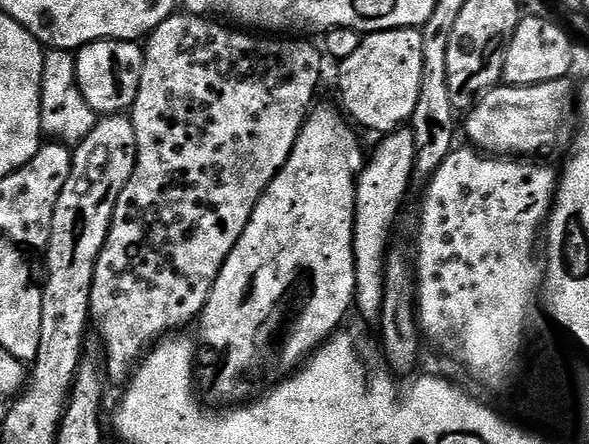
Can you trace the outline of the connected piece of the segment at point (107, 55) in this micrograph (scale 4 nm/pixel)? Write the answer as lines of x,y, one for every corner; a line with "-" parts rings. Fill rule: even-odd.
101,39
78,48
76,77
84,101
88,101
88,105
99,116
129,112
140,89
143,58
143,48
129,39

